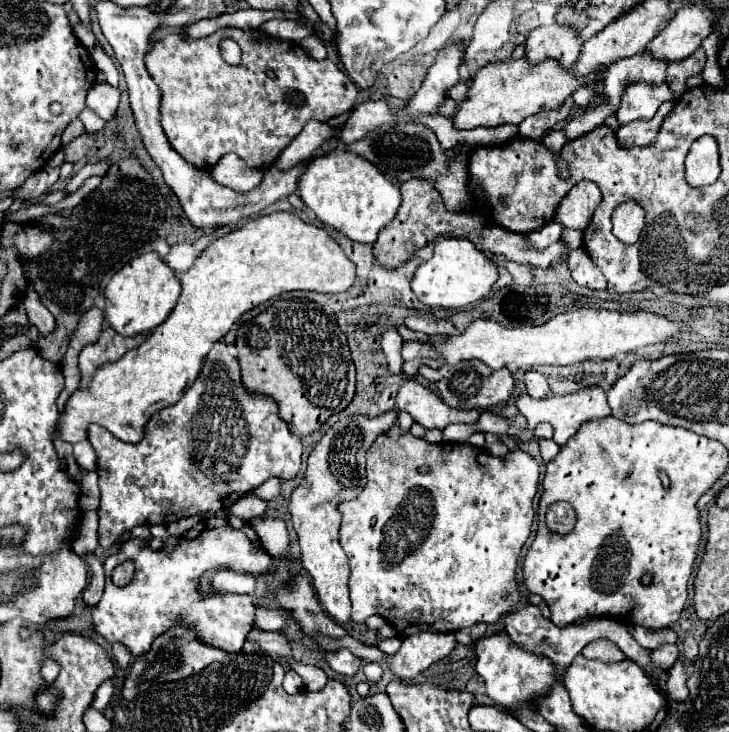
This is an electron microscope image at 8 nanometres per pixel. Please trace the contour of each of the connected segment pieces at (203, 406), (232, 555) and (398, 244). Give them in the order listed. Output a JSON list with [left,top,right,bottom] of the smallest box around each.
[[88,342,302,548],[92,516,272,656],[374,180,484,268]]

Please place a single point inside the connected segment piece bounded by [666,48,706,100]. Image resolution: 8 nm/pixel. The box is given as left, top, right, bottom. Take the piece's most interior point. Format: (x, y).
(678, 72)

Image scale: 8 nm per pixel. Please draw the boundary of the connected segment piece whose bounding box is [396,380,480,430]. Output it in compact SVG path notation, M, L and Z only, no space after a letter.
M406 380L400 386L396 406L404 412L408 412L414 422L430 428L444 430L448 424L462 422L462 424L474 424L480 418L478 410L456 410L446 406L430 388L422 386L418 380Z

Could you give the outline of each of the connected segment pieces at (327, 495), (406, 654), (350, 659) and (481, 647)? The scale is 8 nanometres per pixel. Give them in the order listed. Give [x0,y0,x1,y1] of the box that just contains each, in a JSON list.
[[290,410,398,624],[388,632,456,680],[324,648,362,676],[476,632,556,708]]

